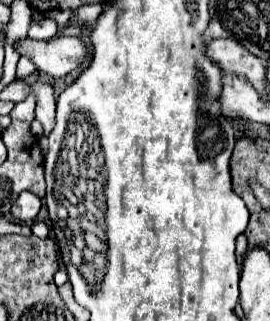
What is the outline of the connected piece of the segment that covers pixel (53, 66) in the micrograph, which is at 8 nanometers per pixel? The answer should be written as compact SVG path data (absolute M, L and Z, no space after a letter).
M26 38L16 48L20 54L28 56L40 72L54 78L70 74L86 58L86 44L80 38L54 38L48 42Z

